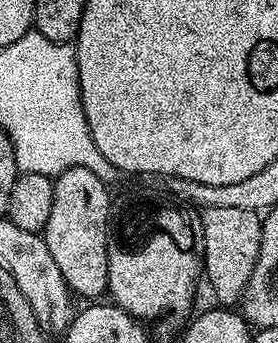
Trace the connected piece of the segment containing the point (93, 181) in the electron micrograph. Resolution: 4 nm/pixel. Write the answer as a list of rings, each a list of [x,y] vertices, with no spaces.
[[[69,168],[58,176],[53,177],[54,193],[52,194],[52,211],[48,213],[48,222],[44,229],[44,239],[48,250],[52,253],[52,259],[60,269],[67,289],[78,296],[90,296],[86,298],[102,298],[107,295],[108,289],[108,254],[106,243],[110,233],[110,210],[112,196],[107,181],[101,180],[92,170],[87,168]]]

